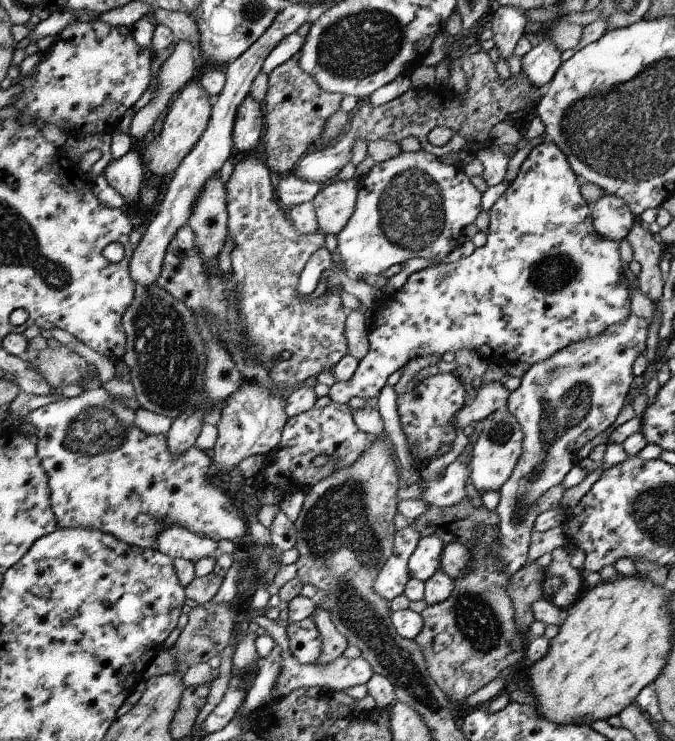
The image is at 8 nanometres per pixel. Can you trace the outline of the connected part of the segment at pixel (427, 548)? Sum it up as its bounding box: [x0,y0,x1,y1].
[408,534,445,582]

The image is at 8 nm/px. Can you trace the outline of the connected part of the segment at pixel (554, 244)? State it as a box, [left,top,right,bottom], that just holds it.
[329,137,631,404]

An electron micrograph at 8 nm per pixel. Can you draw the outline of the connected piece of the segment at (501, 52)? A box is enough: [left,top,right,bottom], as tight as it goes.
[492,6,526,58]

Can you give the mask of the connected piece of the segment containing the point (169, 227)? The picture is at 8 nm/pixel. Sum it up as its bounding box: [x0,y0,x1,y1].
[130,2,311,289]

